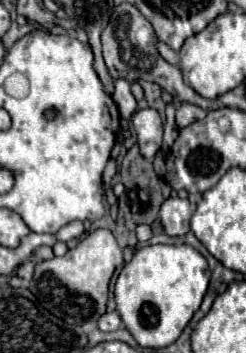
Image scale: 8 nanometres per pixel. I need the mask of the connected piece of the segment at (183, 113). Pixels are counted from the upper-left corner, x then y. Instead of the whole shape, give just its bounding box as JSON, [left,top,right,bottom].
[176,103,206,129]

